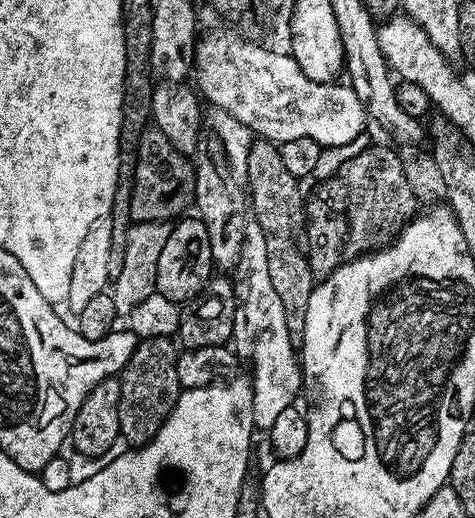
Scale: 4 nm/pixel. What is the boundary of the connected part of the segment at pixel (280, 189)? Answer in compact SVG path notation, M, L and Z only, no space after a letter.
M257 138L250 145L243 174L248 178L246 195L250 200L251 218L262 229L262 237L266 237L266 266L270 269L270 285L274 285L282 300L286 329L294 337L303 336L314 276L298 238L306 222L306 199L300 196L301 184L287 171L279 146L267 139Z

